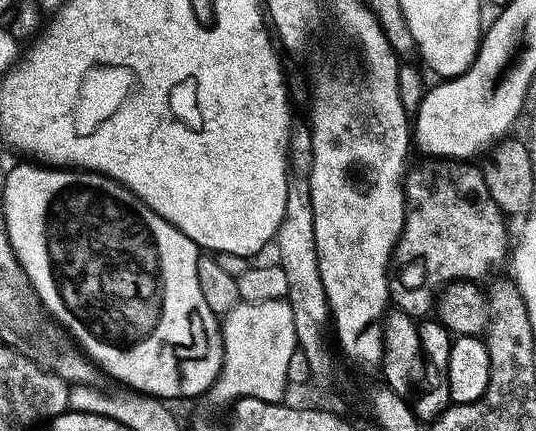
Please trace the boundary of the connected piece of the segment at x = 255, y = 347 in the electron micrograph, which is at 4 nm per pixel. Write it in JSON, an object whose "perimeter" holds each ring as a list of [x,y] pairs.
{"perimeter":[[[289,301],[255,304],[246,302],[224,315],[223,333],[225,335],[225,363],[219,380],[213,385],[211,399],[217,406],[232,407],[243,398],[254,398],[260,402],[284,403],[285,393],[289,390],[291,377],[291,358],[298,352],[295,328],[295,313]]]}

